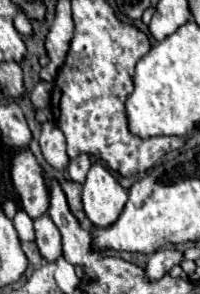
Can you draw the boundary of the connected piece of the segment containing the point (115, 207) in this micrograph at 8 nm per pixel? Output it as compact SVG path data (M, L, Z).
M92 163L84 183L82 201L86 217L94 227L110 227L120 217L128 201L128 193L104 165Z

